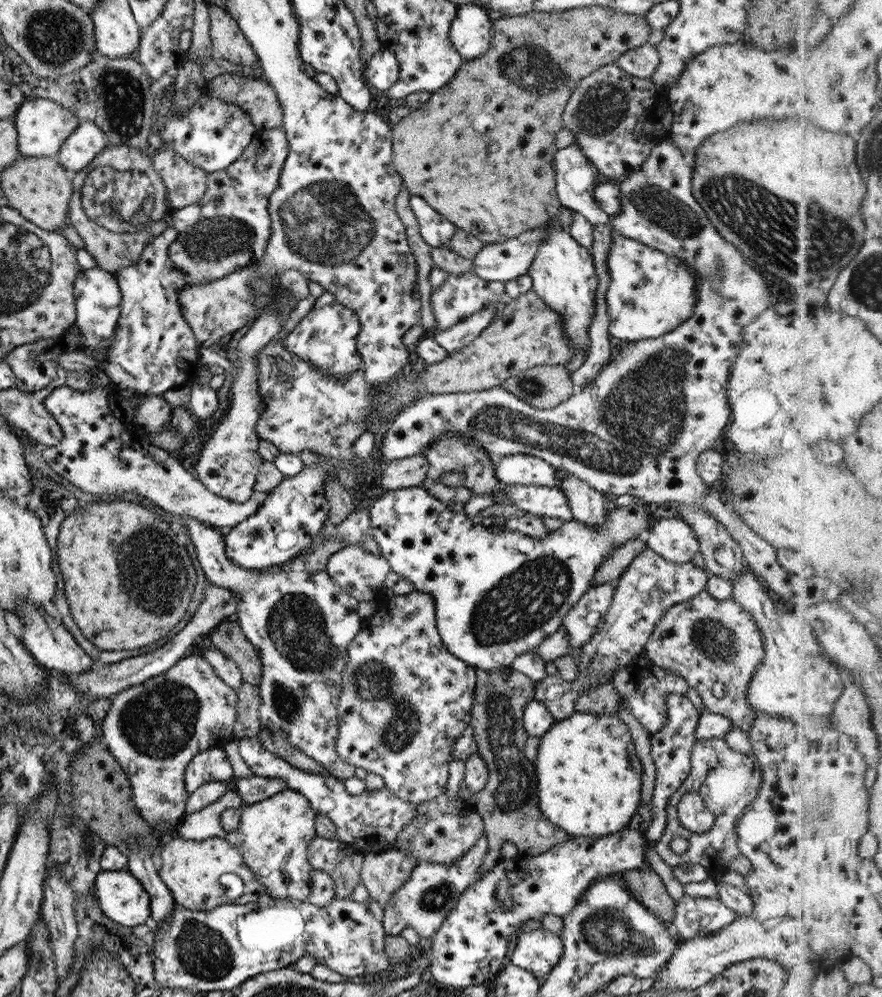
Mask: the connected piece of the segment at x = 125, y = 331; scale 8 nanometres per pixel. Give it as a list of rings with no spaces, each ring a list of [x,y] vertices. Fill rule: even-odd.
[[[167,227],[148,242],[141,257],[116,275],[120,292],[119,316],[113,329],[112,343],[104,352],[104,373],[119,389],[162,395],[166,390],[192,385],[203,370],[198,360],[200,346],[189,323],[182,318],[178,294],[186,284],[184,274],[167,257],[167,249],[177,230]]]

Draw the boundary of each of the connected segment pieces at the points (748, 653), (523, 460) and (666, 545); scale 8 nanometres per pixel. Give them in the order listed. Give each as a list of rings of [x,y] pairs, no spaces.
[[[706,591],[668,608],[643,648],[651,664],[683,678],[700,696],[707,713],[719,714],[747,734],[754,712],[746,704],[745,689],[765,656],[755,619],[732,599],[715,600]]]
[[[511,454],[511,456],[492,456],[495,467],[495,479],[503,485],[515,486],[549,486],[559,489],[559,481],[555,470],[541,458],[527,454]]]
[[[678,517],[654,522],[642,539],[645,546],[673,564],[690,562],[700,551],[691,527]]]

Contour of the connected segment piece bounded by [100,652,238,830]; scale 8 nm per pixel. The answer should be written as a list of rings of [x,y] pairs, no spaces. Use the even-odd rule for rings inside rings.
[[[189,652],[165,672],[110,697],[109,708],[100,722],[102,740],[126,774],[129,799],[151,830],[172,824],[182,816],[189,796],[184,787],[183,771],[196,754],[212,746],[219,747],[224,740],[232,738],[237,699],[236,690],[227,686],[202,656]]]

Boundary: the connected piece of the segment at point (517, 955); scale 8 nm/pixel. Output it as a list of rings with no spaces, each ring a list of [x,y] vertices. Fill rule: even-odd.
[[[542,925],[537,930],[531,930],[531,932],[519,931],[513,937],[516,944],[515,948],[513,948],[513,953],[509,956],[509,963],[529,972],[535,979],[543,980],[545,976],[549,975],[549,971],[553,969],[553,966],[557,964],[559,957],[561,957],[559,937],[549,933],[549,931],[545,931]]]

